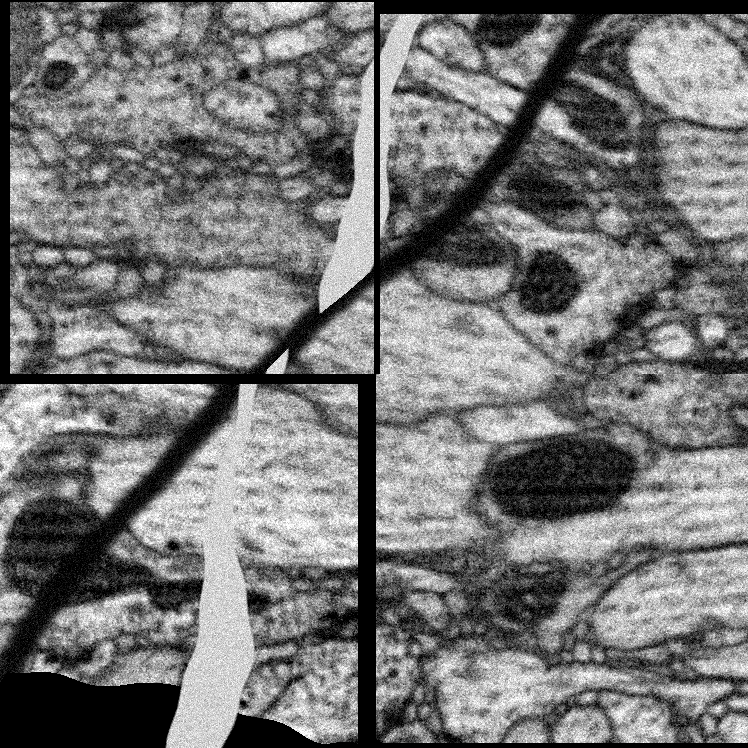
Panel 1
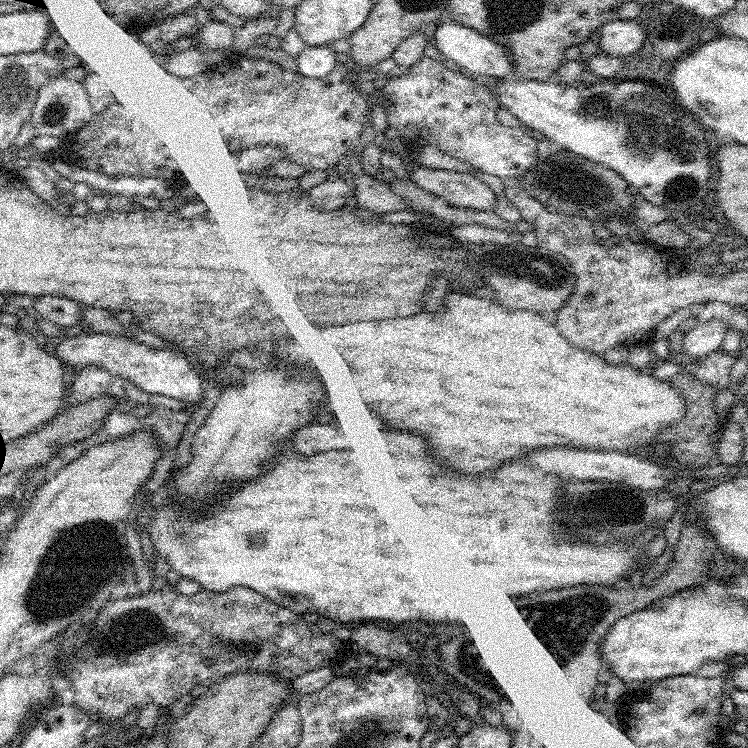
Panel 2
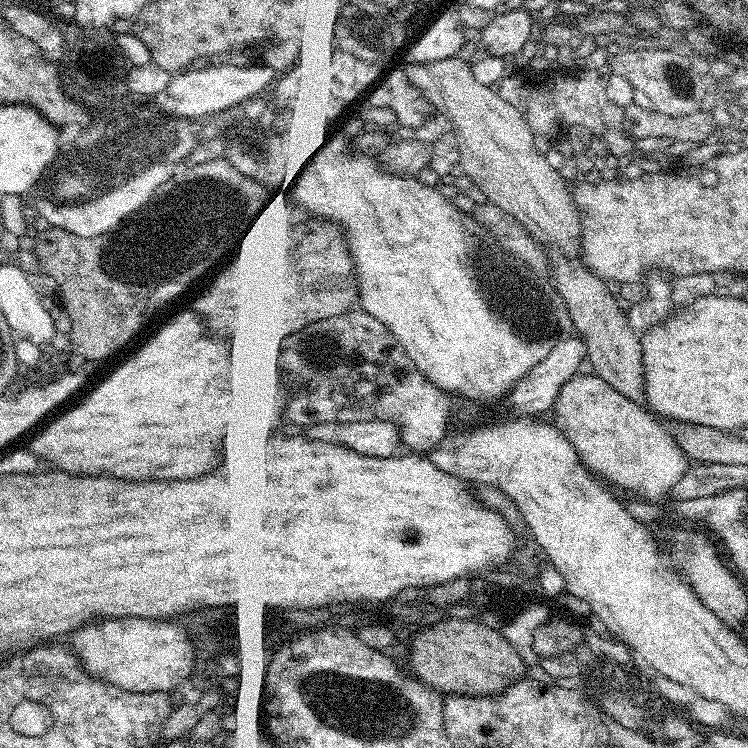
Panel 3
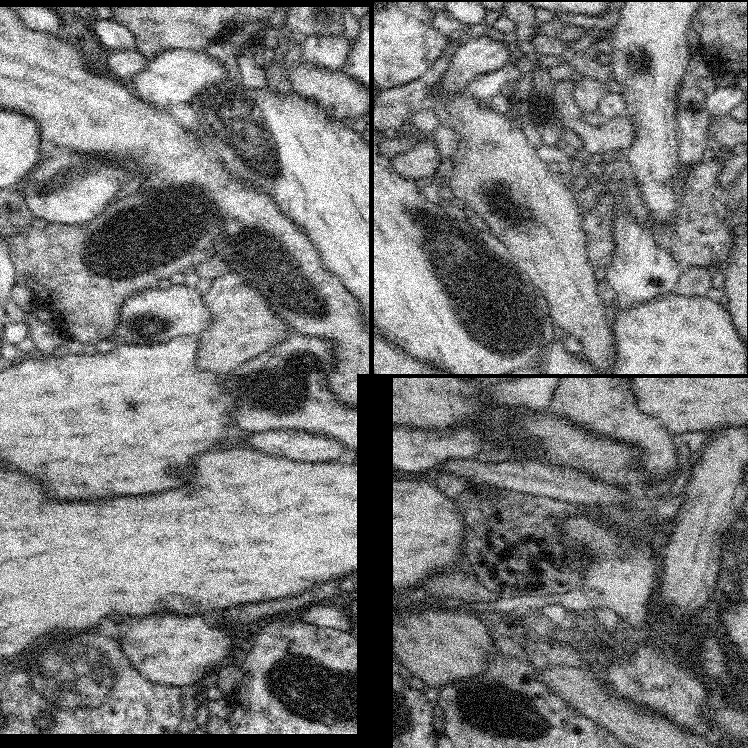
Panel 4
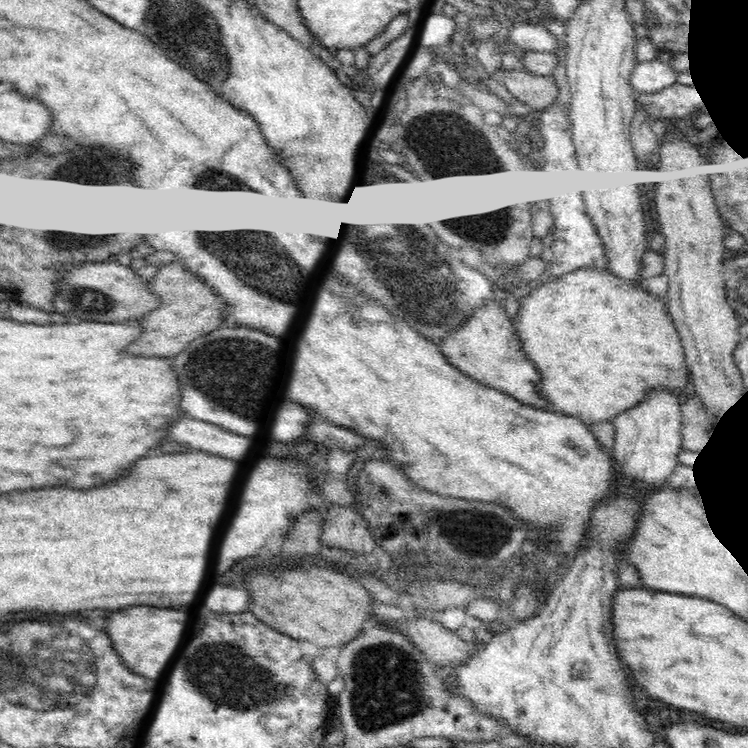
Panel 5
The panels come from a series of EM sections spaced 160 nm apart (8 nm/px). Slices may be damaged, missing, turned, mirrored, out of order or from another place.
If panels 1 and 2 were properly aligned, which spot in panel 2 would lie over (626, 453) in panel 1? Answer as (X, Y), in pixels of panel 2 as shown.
(647, 484)

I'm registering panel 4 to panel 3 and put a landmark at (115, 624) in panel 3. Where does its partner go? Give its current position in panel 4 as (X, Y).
(125, 620)

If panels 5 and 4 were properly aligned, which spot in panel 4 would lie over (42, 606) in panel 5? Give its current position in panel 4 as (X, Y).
(78, 615)

